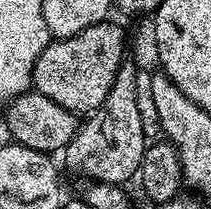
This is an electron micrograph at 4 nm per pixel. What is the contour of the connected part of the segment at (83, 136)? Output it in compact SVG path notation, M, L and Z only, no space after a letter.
M130 61L122 64L113 81L113 89L109 89L109 97L105 97L102 105L80 122L79 132L73 141L69 141L65 158L77 174L84 175L84 180L123 185L126 179L134 180L138 176L149 139L143 135L141 116L137 111L136 72L136 65Z

